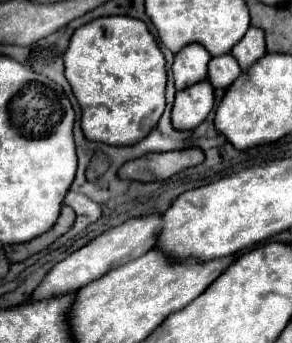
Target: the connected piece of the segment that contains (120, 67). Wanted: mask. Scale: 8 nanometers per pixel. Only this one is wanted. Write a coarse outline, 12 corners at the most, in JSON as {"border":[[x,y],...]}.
{"border":[[145,22],[81,26],[65,76],[87,140],[131,146],[165,110]]}

